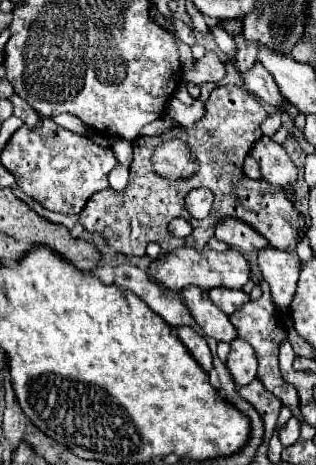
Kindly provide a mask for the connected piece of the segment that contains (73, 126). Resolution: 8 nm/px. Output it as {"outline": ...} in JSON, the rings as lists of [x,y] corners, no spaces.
{"outline":[[[59,114],[59,116],[53,116],[53,122],[65,130],[73,130],[77,134],[87,134],[87,126],[77,118],[77,116],[71,116],[71,114]]]}

